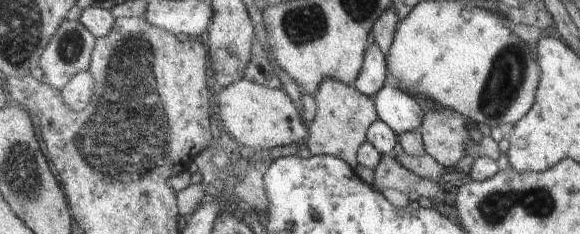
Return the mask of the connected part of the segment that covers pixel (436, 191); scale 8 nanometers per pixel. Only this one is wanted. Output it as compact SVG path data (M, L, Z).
M394 155L383 156L374 171L373 186L382 193L388 188L394 188L409 196L416 194L429 199L438 198L438 201L449 201L448 194L442 188L441 182L420 178L416 173L408 170L404 164L400 164Z

